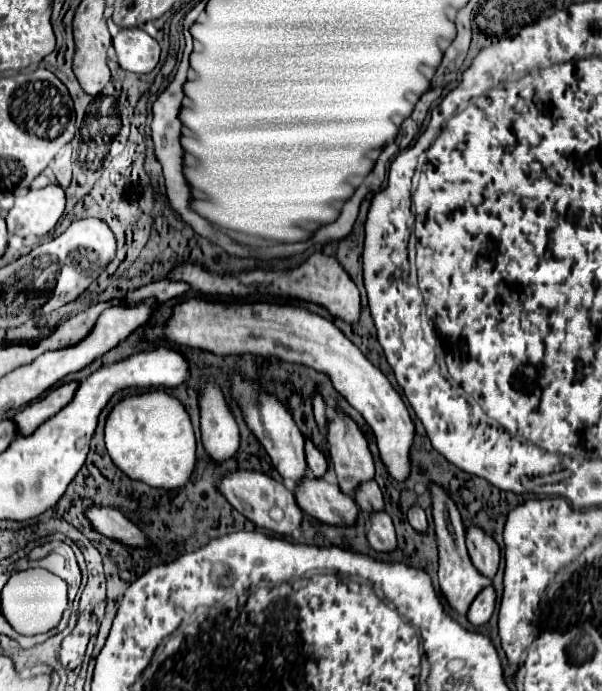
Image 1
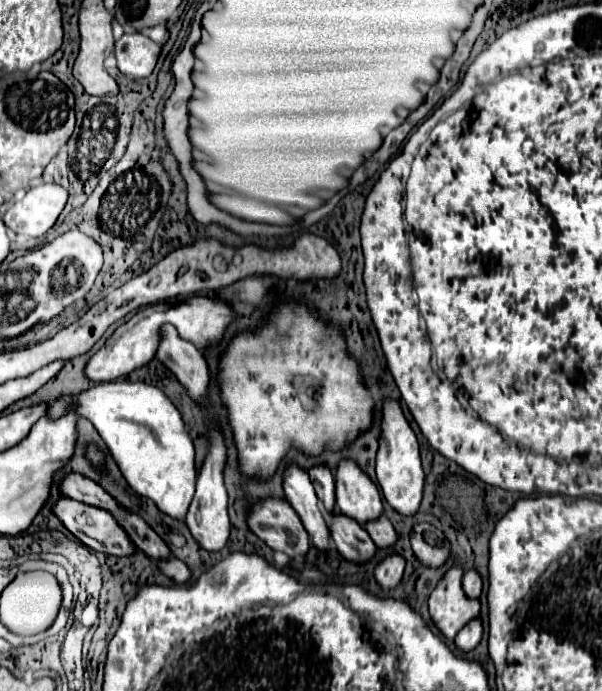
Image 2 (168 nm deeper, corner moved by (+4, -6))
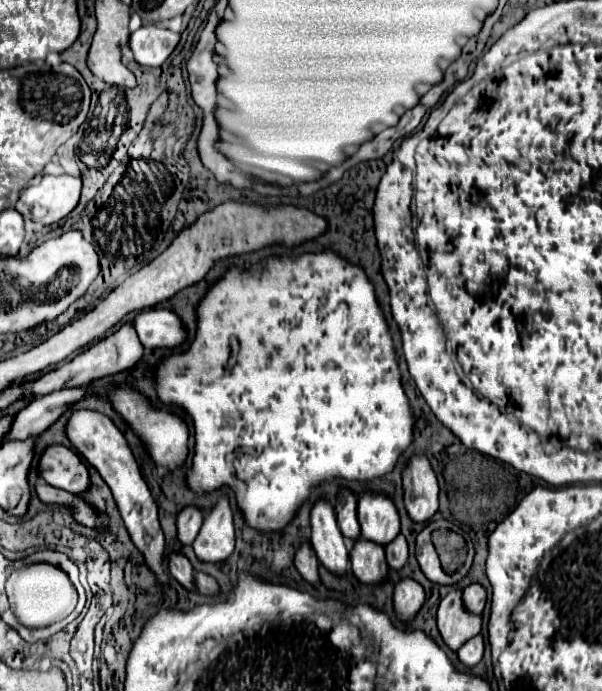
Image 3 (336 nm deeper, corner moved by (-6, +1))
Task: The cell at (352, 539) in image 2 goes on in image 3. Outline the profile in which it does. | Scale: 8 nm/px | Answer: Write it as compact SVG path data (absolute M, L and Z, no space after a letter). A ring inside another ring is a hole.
M356 540L350 552L352 572L364 584L382 584L388 578L388 564L384 558L384 548L372 544L370 540Z

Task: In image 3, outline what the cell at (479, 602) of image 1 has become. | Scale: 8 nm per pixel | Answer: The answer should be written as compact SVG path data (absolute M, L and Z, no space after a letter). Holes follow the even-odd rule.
M478 634L472 640L468 640L468 644L464 644L464 648L458 650L458 660L466 668L472 668L482 660L482 654L484 654L484 642L482 642L482 636Z

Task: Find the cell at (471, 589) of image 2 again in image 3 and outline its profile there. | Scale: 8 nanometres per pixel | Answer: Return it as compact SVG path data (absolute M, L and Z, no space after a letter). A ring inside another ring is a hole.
M470 584L462 592L462 602L464 602L464 608L468 612L480 614L484 610L484 604L486 604L486 590L480 584Z

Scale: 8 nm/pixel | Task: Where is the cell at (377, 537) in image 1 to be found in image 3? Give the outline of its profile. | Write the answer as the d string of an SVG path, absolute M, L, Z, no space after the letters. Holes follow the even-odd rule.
M406 578L396 584L394 590L394 612L400 622L410 622L424 604L424 590L418 582Z

